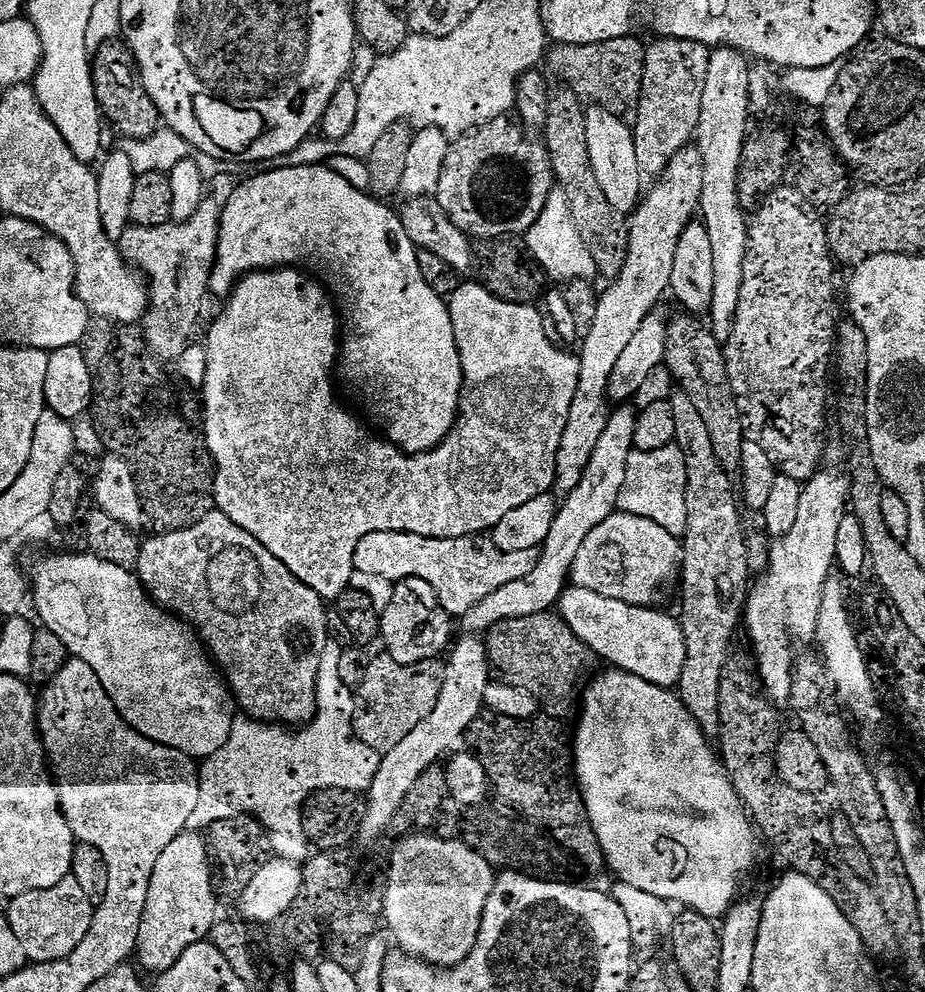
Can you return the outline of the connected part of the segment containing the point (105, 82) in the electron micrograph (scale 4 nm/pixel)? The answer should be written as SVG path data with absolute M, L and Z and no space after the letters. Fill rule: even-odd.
M123 42L104 44L95 49L92 61L94 94L100 107L100 115L109 125L113 124L124 140L145 140L162 127L160 112L154 106L150 94L144 89L136 66L134 54ZM109 120L109 121L108 121Z

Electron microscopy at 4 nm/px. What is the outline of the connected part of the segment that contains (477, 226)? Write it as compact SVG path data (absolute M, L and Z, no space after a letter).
M509 115L499 116L482 127L472 128L470 131L465 132L451 145L449 152L446 154L442 175L440 175L440 184L434 198L442 206L442 210L447 214L447 217L454 222L454 226L458 226L458 230L465 232L470 238L475 238L477 241L480 239L480 242L500 242L505 238L516 238L512 236L523 237L531 230L531 227L537 222L539 215L542 214L543 207L546 206L547 199L550 198L550 194L554 189L552 163L548 157L548 150L543 143L536 141L535 144L527 135L529 136L529 133L513 117Z

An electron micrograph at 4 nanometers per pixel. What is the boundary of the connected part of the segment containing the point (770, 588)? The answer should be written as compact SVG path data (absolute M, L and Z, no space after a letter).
M817 471L811 480L803 485L798 518L790 532L777 539L768 550L768 568L759 577L760 580L751 585L748 602L744 606L742 617L743 627L748 627L748 640L752 643L750 649L754 657L756 671L761 685L773 704L787 705L792 699L792 636L796 640L811 641L816 635L818 614L822 610L824 590L828 587L830 577L836 564L836 547L838 546L838 526L842 526L842 518L849 511L848 480L836 472Z

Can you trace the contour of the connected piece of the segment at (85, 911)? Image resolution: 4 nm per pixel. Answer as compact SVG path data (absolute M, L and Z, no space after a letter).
M72 875L62 878L58 886L50 886L50 890L30 890L16 896L7 901L6 907L7 920L14 935L26 950L28 961L34 964L49 964L69 956L78 942L86 938L94 911L90 898L86 898L86 890L78 886Z

